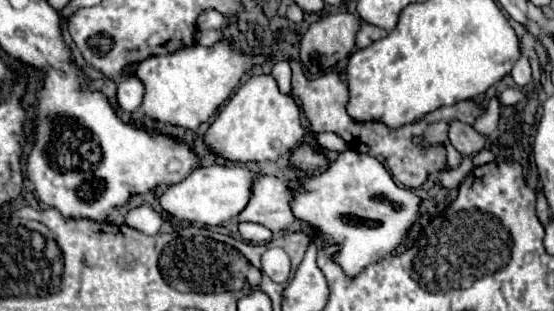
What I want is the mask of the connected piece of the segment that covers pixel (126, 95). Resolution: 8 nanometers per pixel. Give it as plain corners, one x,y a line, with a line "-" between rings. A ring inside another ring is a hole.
129,74
125,80
119,82
119,88
117,88
119,106
121,106
125,112
135,112
135,110
141,106
143,92
145,92
145,88
143,88
141,80
137,80
135,74

